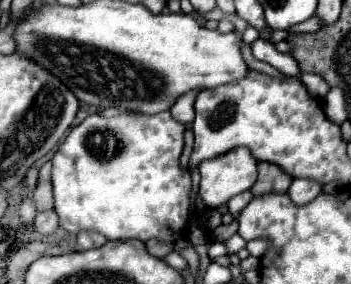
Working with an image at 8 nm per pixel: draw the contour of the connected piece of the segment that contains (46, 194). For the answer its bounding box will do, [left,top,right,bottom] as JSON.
[32,162,54,212]

